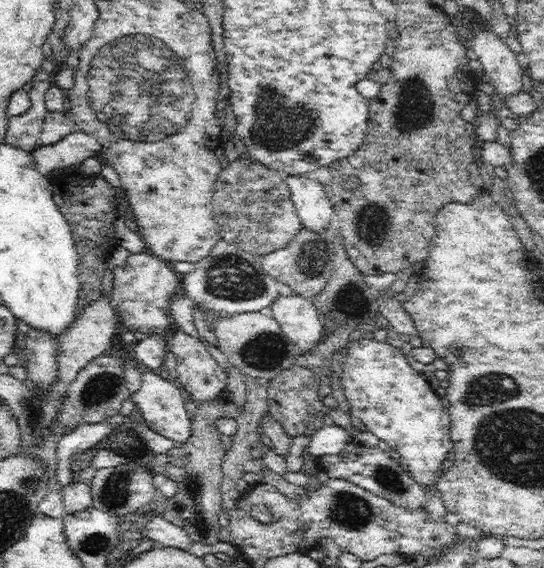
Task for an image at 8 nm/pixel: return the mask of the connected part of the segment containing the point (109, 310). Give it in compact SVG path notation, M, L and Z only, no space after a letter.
M101 288L101 298L86 304L79 317L58 338L58 379L64 385L75 380L76 375L94 358L107 354L112 347L112 338L116 334L118 314L111 301Z

